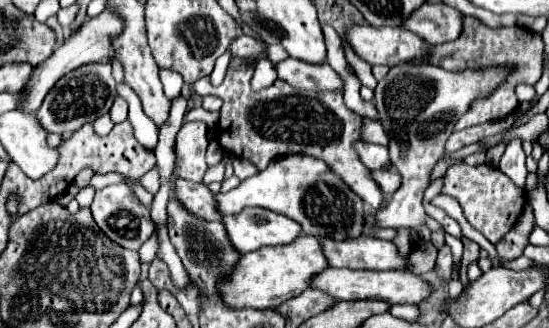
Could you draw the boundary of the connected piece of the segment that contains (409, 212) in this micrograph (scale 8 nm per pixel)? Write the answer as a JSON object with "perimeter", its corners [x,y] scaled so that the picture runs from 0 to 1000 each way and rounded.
{"perimeter":[[[723,198],[712,204],[712,216],[687,253],[683,271],[683,326],[690,345],[690,363],[661,357],[658,381],[658,418],[676,436],[701,442],[709,436],[709,479],[716,509],[730,534],[730,570],[716,588],[712,613],[701,637],[687,643],[687,686],[690,692],[767,692],[778,686],[785,704],[803,704],[803,680],[796,680],[789,662],[781,662],[770,637],[770,588],[781,564],[785,521],[803,485],[843,485],[854,473],[851,448],[836,454],[832,466],[814,466],[811,436],[825,399],[829,369],[854,332],[862,302],[894,284],[927,216],[920,204],[905,210],[851,210],[843,223],[807,216],[803,204],[785,198]]]}

